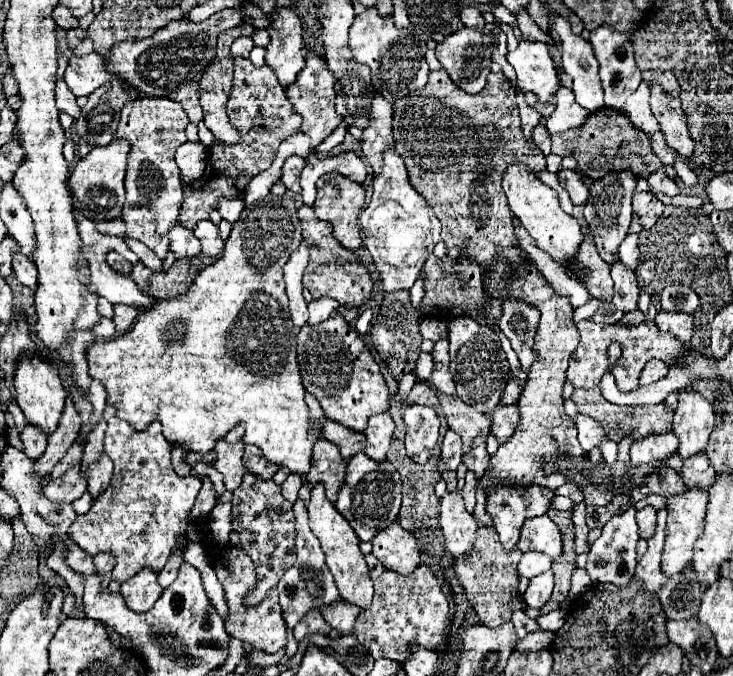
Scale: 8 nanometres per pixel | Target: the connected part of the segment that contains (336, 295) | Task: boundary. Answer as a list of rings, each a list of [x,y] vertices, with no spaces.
[[[303,205],[299,209],[299,221],[301,221],[301,229],[303,229],[303,239],[309,249],[309,265],[303,275],[303,287],[311,291],[313,299],[331,297],[331,299],[337,299],[347,309],[361,307],[363,303],[367,303],[371,297],[371,291],[373,291],[373,279],[371,279],[371,271],[363,263],[363,259],[355,251],[343,249],[335,241],[331,225],[317,219],[313,213],[313,207]]]

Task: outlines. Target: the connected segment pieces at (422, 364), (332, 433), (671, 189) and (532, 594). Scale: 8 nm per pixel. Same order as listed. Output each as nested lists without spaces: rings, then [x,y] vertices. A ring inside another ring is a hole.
[[[421,353],[417,359],[417,367],[415,367],[415,375],[423,381],[427,381],[431,377],[431,369],[433,369],[433,359],[429,353]]]
[[[325,421],[323,423],[323,439],[337,445],[343,459],[351,459],[355,453],[363,451],[363,445],[365,445],[365,435],[363,433],[347,429],[347,427],[343,427],[335,421]]]
[[[665,171],[651,173],[651,175],[647,177],[647,181],[649,181],[649,189],[651,189],[653,193],[665,193],[665,195],[669,195],[669,197],[679,195],[677,183],[675,183],[671,177],[667,177]]]
[[[547,571],[531,579],[527,591],[523,593],[523,601],[527,603],[527,607],[541,609],[543,603],[551,597],[551,591],[553,591],[553,573]]]

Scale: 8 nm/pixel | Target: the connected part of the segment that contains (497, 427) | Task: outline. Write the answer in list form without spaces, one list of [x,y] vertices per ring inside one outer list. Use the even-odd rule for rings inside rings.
[[[499,403],[491,411],[491,433],[499,443],[505,443],[513,435],[517,423],[519,423],[519,411],[515,405]]]

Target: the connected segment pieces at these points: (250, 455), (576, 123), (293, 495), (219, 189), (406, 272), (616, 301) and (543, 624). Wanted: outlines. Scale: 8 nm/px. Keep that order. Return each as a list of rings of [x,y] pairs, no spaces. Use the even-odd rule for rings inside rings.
[[[255,447],[245,449],[243,465],[247,467],[249,473],[255,473],[255,477],[263,477],[263,479],[271,479],[277,471],[277,465],[271,465],[271,463],[267,463],[267,459],[263,455],[257,455]]]
[[[561,87],[557,91],[557,105],[551,117],[547,117],[545,127],[549,133],[561,133],[567,129],[573,129],[583,125],[583,119],[587,117],[587,111],[578,103],[575,103],[575,97],[571,89]]]
[[[289,473],[289,477],[287,477],[285,483],[281,485],[281,489],[283,489],[283,497],[285,497],[287,501],[295,503],[295,499],[297,499],[297,491],[301,489],[301,485],[303,485],[301,475],[297,475],[297,473]]]
[[[235,57],[235,77],[233,89],[227,101],[227,113],[231,123],[239,129],[241,141],[237,145],[223,145],[220,141],[213,142],[207,147],[207,167],[201,179],[185,185],[185,199],[181,205],[179,221],[195,229],[201,219],[209,219],[209,213],[217,209],[219,197],[239,197],[249,183],[251,177],[267,169],[273,161],[273,155],[279,143],[289,137],[291,133],[299,131],[301,117],[297,117],[293,105],[287,101],[285,89],[279,85],[275,73],[265,67],[255,67],[249,59]]]
[[[379,269],[381,281],[387,293],[399,291],[399,289],[411,289],[415,279],[419,277],[421,269]]]
[[[621,261],[611,265],[611,277],[615,281],[615,295],[613,295],[613,305],[625,313],[637,309],[637,299],[639,299],[639,285],[633,275]]]
[[[555,609],[555,611],[547,613],[547,615],[541,615],[541,617],[537,619],[537,623],[539,623],[541,629],[559,631],[559,629],[563,627],[563,623],[565,623],[565,611],[563,611],[563,609]]]

